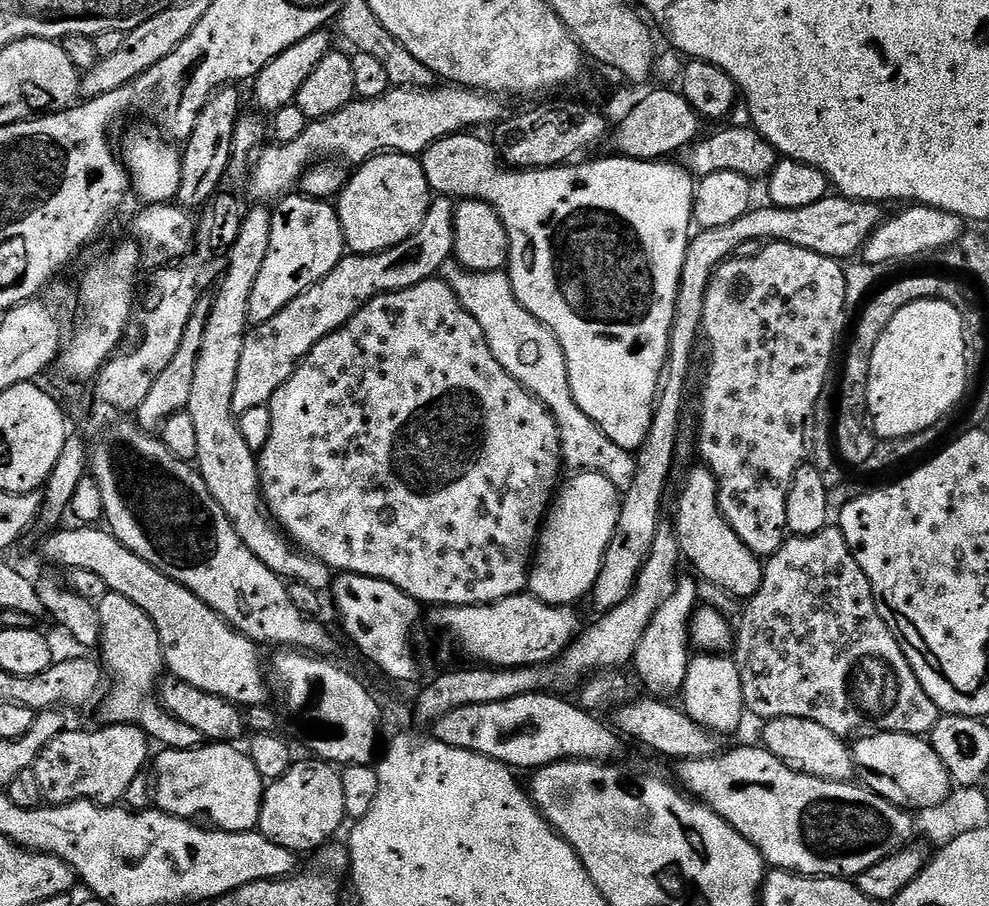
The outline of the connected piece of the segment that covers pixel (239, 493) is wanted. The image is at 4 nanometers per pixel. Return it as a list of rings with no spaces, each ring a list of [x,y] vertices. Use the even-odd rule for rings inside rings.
[[[252,206],[247,209],[241,228],[236,231],[234,244],[227,256],[228,268],[214,292],[216,301],[212,309],[206,312],[204,337],[198,362],[194,366],[194,386],[190,386],[190,402],[186,410],[190,418],[194,418],[194,434],[198,436],[195,463],[210,494],[229,516],[234,530],[263,566],[268,566],[274,574],[316,588],[317,561],[293,547],[288,537],[270,519],[260,495],[257,453],[242,438],[240,425],[232,411],[238,362],[242,358],[244,338],[250,328],[250,290],[254,290],[254,282],[262,271],[262,262],[266,262],[266,250],[270,250],[271,225],[272,208]]]

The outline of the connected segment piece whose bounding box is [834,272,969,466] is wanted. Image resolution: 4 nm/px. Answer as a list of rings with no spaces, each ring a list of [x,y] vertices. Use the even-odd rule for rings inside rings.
[[[932,272],[926,273],[925,276],[904,276],[893,284],[887,284],[863,305],[864,313],[852,332],[852,341],[849,342],[848,353],[844,356],[844,373],[840,376],[840,408],[838,404],[834,412],[834,448],[845,465],[863,466],[866,458],[874,454],[874,446],[878,443],[878,437],[872,431],[868,419],[870,358],[874,354],[874,346],[878,346],[878,338],[882,338],[886,326],[890,326],[894,314],[898,314],[902,306],[910,306],[914,300],[941,300],[950,302],[950,306],[954,306],[959,312],[969,311],[963,290],[954,281],[947,280],[944,276],[935,276]]]

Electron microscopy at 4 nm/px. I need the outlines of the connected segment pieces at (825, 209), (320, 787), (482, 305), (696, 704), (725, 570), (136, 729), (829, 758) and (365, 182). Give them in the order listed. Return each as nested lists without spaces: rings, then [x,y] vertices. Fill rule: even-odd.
[[[829,194],[814,202],[814,206],[802,206],[798,210],[773,208],[771,206],[753,207],[742,218],[726,226],[714,226],[697,231],[688,241],[686,258],[680,275],[680,293],[676,296],[676,309],[684,312],[684,332],[692,332],[692,324],[702,324],[704,315],[704,292],[712,280],[716,267],[725,260],[735,257],[743,244],[751,240],[759,242],[779,242],[802,246],[831,260],[847,261],[861,251],[872,231],[882,223],[881,205],[867,200],[847,200],[839,194]]]
[[[324,760],[293,763],[286,775],[265,787],[258,831],[267,840],[297,854],[325,847],[331,841],[328,839],[339,830],[340,823],[346,820],[340,775]]]
[[[459,266],[447,269],[446,279],[460,304],[482,326],[482,334],[486,334],[486,342],[498,360],[510,375],[528,389],[549,412],[556,416],[556,425],[564,437],[560,441],[562,460],[572,470],[600,472],[614,486],[621,490],[628,488],[634,480],[635,459],[633,453],[622,450],[622,446],[614,446],[606,438],[590,418],[573,414],[562,416],[560,412],[573,411],[572,391],[568,382],[566,358],[556,335],[551,332],[538,318],[526,311],[518,302],[508,281],[507,271],[469,272]],[[452,268],[452,269],[451,269]],[[449,271],[449,272],[448,272]],[[448,272],[448,273],[447,273]]]
[[[696,654],[689,659],[688,673],[682,693],[682,711],[702,728],[725,734],[732,732],[746,717],[742,698],[742,680],[738,678],[738,666],[728,654]]]
[[[696,466],[684,480],[680,501],[676,504],[674,531],[683,559],[696,567],[695,575],[701,581],[709,580],[714,587],[732,596],[755,596],[764,577],[761,557],[755,556],[724,521],[716,502],[716,479],[703,466]]]
[[[139,723],[109,724],[100,726],[97,732],[71,732],[65,730],[48,743],[38,754],[34,771],[38,778],[38,787],[42,790],[44,800],[49,805],[69,804],[71,800],[93,800],[101,806],[116,806],[125,799],[130,784],[144,771],[144,763],[149,763],[148,736]]]
[[[778,718],[767,721],[763,727],[763,747],[774,753],[783,764],[790,766],[790,770],[805,772],[808,776],[823,780],[848,782],[853,779],[854,765],[849,745],[826,730],[826,726],[818,726],[818,722],[810,722],[806,718]]]
[[[382,152],[364,161],[353,172],[356,173],[349,180],[347,177],[338,192],[340,225],[347,251],[352,254],[381,252],[414,235],[434,199],[423,163],[403,152]]]

